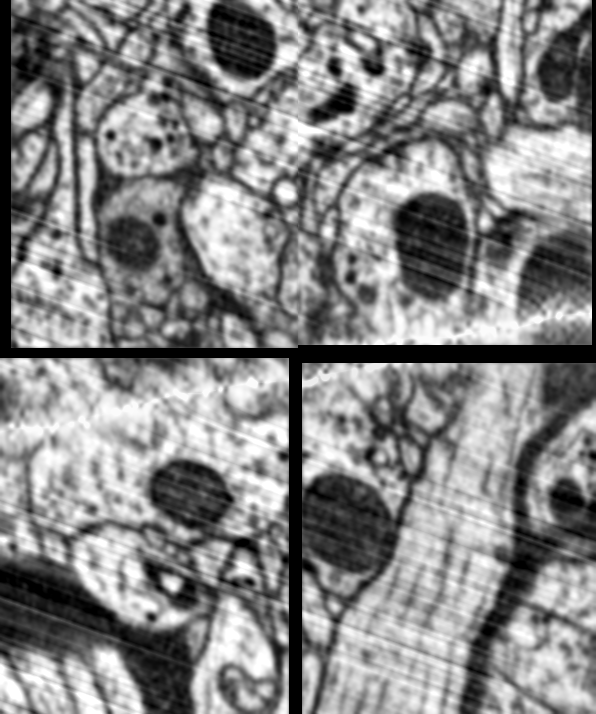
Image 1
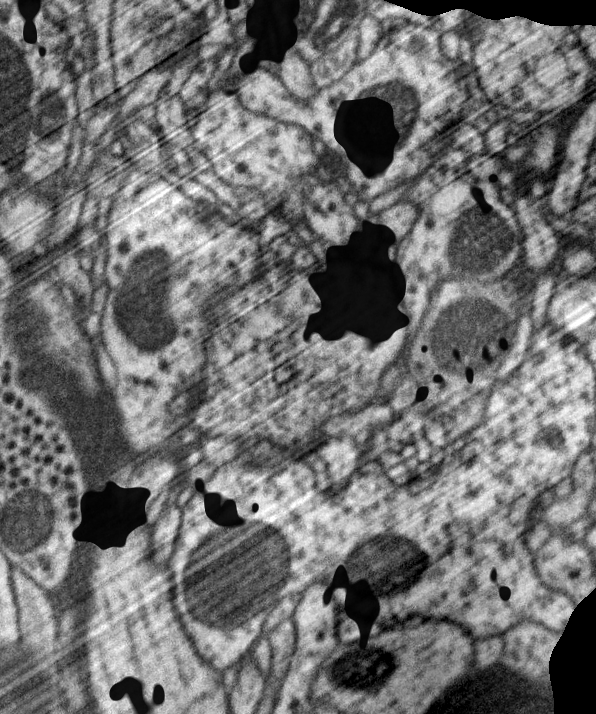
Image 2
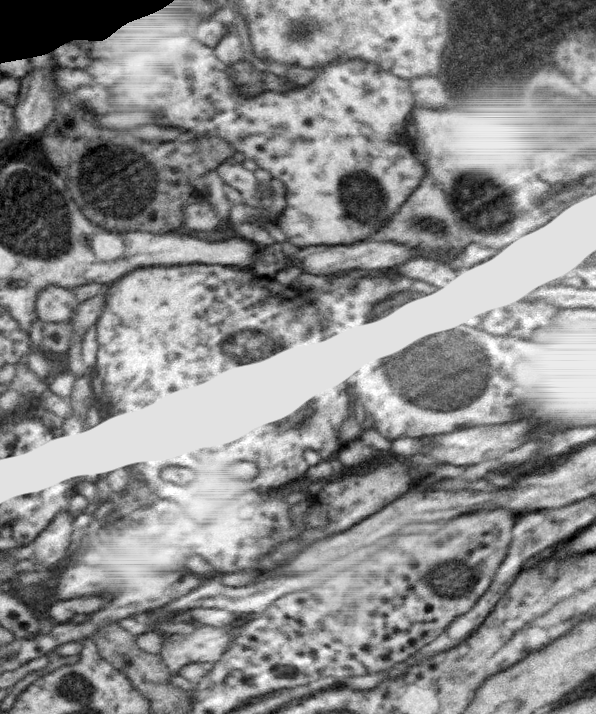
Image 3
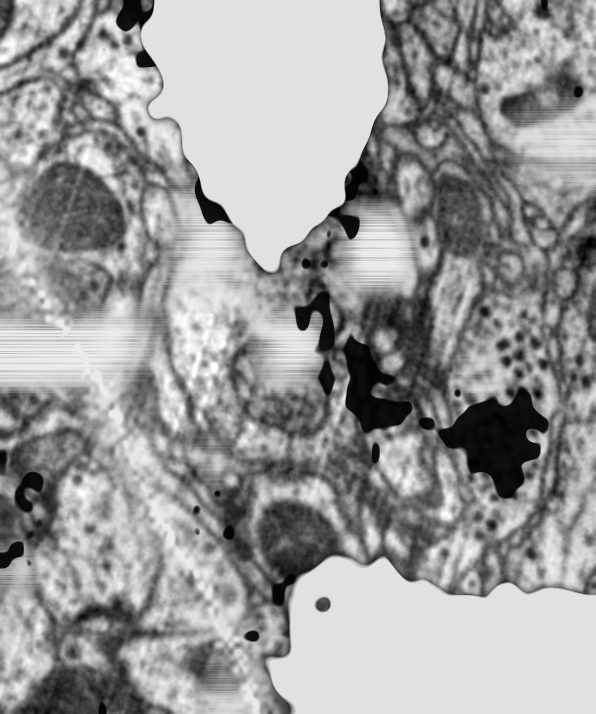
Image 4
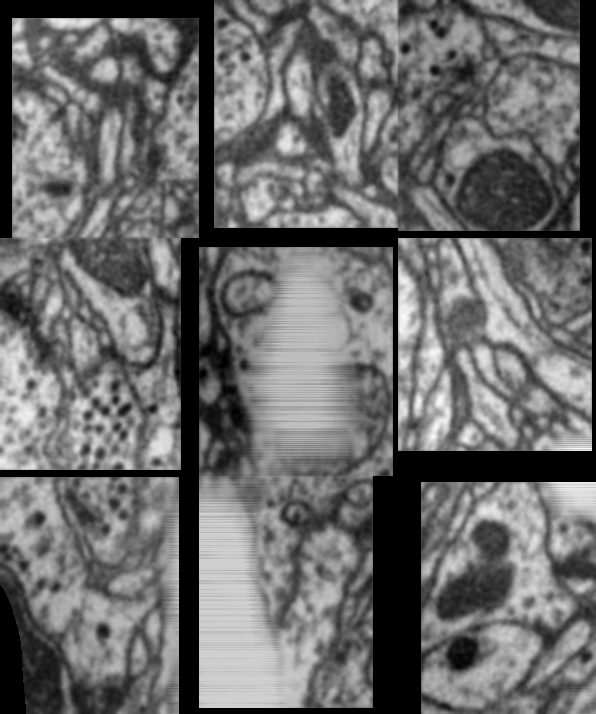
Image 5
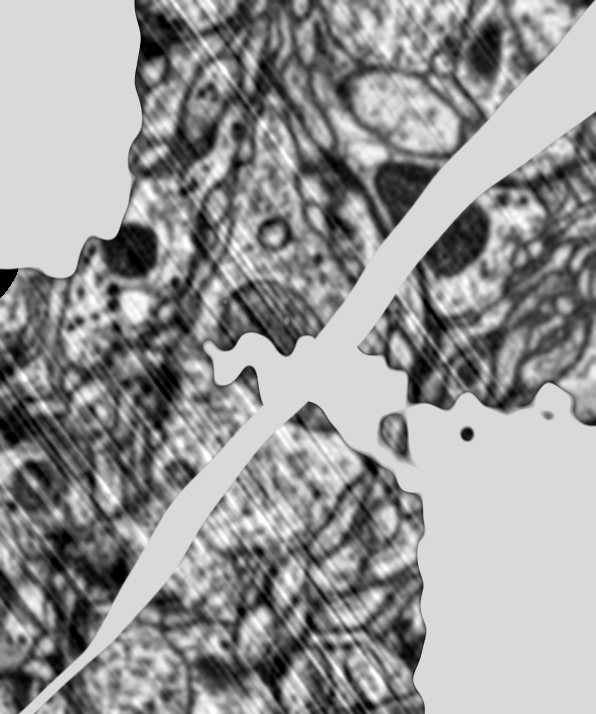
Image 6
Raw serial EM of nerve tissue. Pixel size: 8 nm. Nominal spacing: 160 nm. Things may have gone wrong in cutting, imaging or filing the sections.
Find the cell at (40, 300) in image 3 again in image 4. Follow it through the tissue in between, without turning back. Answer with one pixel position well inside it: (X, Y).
(161, 227)

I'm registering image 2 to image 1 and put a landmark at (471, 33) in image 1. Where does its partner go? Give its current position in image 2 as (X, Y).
(145, 77)

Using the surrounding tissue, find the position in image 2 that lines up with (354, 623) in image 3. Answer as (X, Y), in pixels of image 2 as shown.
(19, 416)

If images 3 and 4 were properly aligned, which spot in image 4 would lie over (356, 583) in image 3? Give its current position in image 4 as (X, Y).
(472, 394)

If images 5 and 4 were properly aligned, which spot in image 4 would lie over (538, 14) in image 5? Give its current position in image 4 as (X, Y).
(12, 43)

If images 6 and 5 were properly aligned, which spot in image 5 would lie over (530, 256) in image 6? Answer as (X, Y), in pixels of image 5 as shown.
(569, 563)

